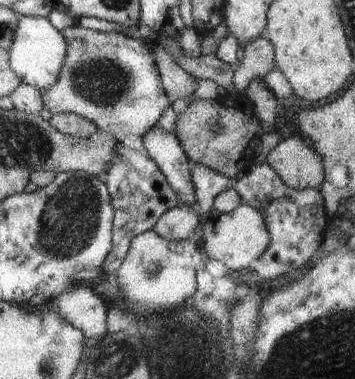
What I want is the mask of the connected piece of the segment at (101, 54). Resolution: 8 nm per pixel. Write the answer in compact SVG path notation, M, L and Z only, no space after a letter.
M79 24L67 27L62 32L70 46L59 81L51 89L42 90L44 107L51 114L72 113L85 117L95 123L101 132L118 138L126 135L139 135L142 138L147 131L151 131L167 111L169 103L159 66L149 45L139 38L86 29Z

